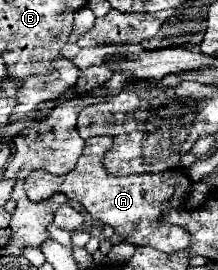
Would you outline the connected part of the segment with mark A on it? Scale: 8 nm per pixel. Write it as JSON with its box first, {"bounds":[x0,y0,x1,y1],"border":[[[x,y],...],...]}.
{"bounds":[26,137,190,253],"border":[[[92,137],[86,139],[84,155],[78,159],[74,171],[64,177],[56,177],[43,170],[32,171],[26,179],[26,193],[33,202],[44,201],[54,193],[64,193],[68,199],[78,201],[84,209],[104,225],[112,225],[116,235],[128,235],[132,245],[150,245],[164,253],[174,253],[190,245],[190,233],[186,229],[162,223],[162,211],[170,207],[180,207],[184,203],[190,179],[182,171],[164,171],[162,175],[130,175],[114,177],[102,167],[102,157],[106,149],[112,147],[112,137]]]}

